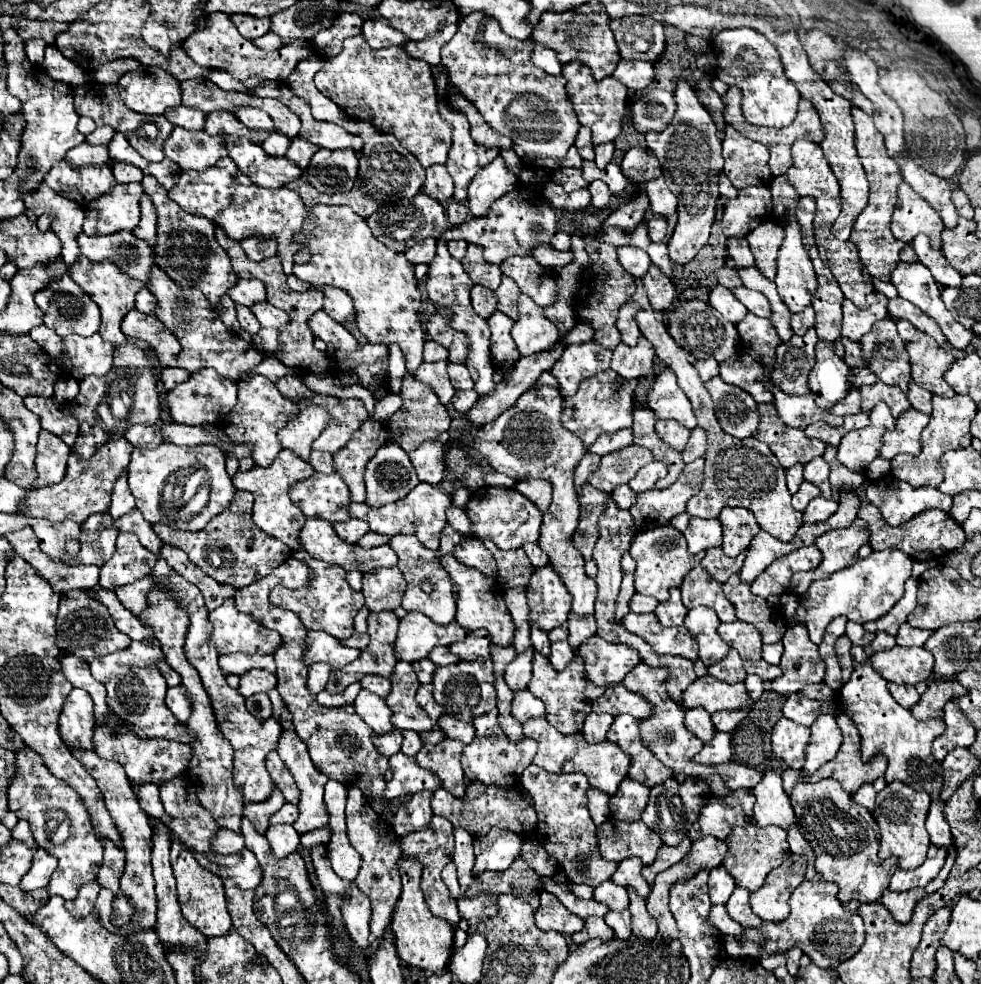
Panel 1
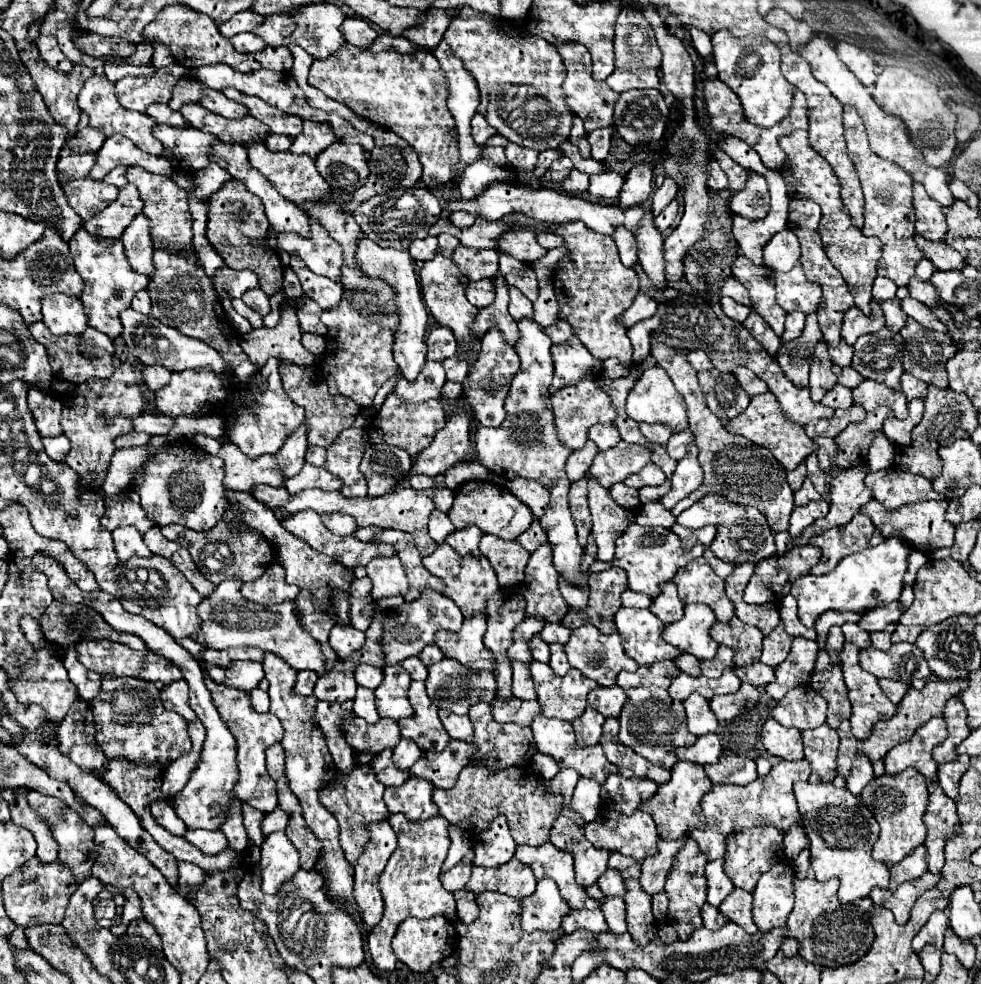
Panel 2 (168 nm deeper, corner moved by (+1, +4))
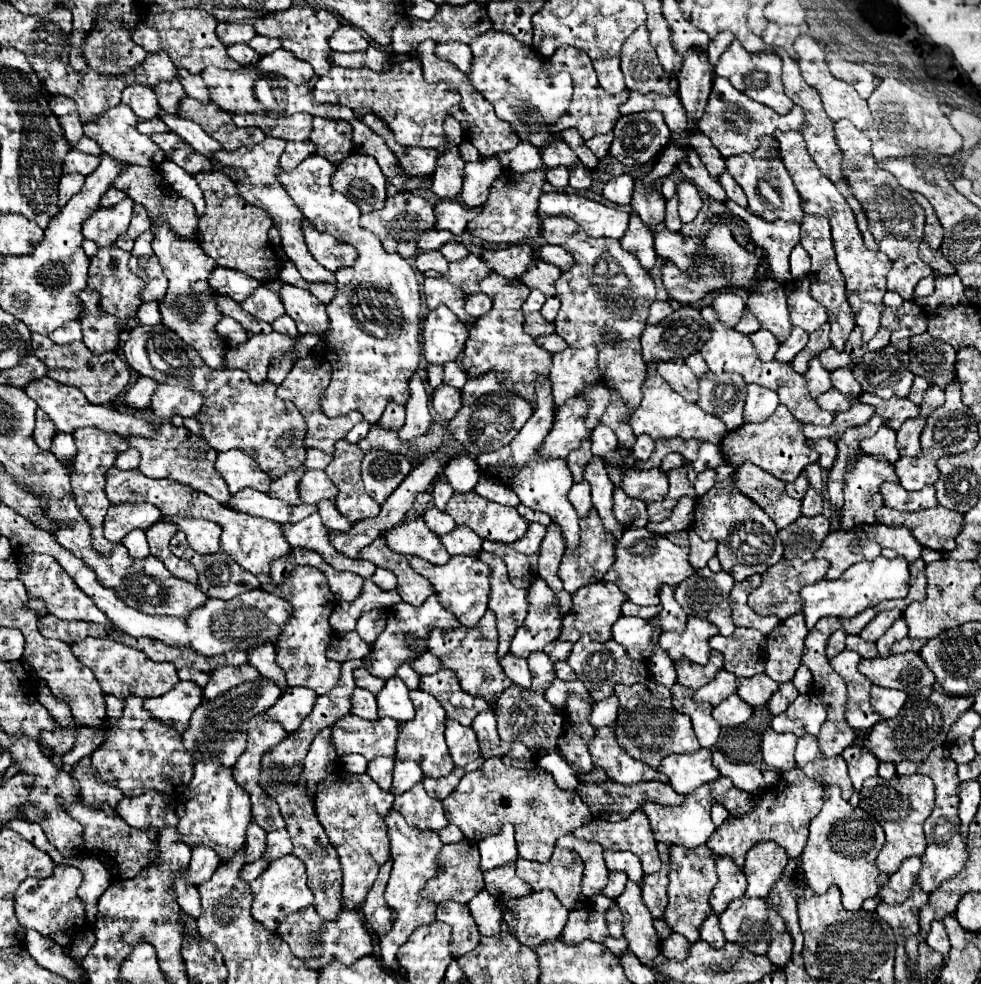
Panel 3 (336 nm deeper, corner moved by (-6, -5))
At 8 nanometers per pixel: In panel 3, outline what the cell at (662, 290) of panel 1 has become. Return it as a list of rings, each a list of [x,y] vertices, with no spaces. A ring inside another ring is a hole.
[[[636,180],[636,188],[632,194],[632,202],[630,202],[632,210],[640,216],[640,220],[648,226],[650,232],[656,232],[656,226],[660,222],[664,222],[664,198],[652,190],[652,192],[644,192],[642,190],[642,180]]]

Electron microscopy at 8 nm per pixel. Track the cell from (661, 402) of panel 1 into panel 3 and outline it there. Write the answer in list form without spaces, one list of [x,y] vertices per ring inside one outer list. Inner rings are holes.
[[[648,376],[642,388],[642,402],[630,416],[630,426],[636,436],[648,434],[654,440],[662,438],[682,438],[682,440],[708,440],[712,444],[720,444],[726,428],[716,420],[716,416],[704,414],[698,404],[686,402],[678,392],[670,388],[670,384],[662,376]]]

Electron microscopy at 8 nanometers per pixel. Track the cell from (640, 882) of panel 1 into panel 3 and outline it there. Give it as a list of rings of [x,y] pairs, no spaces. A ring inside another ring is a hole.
[[[606,850],[606,866],[610,870],[622,870],[628,874],[628,878],[636,884],[642,882],[642,864],[640,860],[632,854],[632,852],[612,852],[612,850]]]

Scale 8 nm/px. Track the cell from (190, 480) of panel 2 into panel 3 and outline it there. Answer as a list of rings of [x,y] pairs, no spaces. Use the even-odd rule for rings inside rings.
[[[170,516],[170,520],[178,526],[180,532],[186,534],[188,544],[200,554],[212,554],[220,550],[220,532],[222,528],[214,522],[202,518],[182,518]]]

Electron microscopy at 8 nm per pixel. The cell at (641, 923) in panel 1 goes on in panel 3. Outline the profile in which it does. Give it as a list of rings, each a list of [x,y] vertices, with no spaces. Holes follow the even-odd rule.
[[[626,882],[626,890],[616,898],[616,904],[620,906],[622,910],[622,916],[624,916],[624,938],[628,940],[628,948],[636,954],[636,958],[642,962],[642,964],[648,964],[652,962],[658,954],[660,954],[660,938],[656,934],[656,928],[654,928],[654,918],[650,914],[650,910],[644,906],[642,902],[642,890],[636,882]]]

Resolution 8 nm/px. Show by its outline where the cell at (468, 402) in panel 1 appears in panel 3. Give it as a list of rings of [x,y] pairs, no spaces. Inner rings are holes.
[[[442,384],[432,394],[432,406],[440,414],[442,420],[450,420],[456,414],[456,410],[460,410],[460,406],[462,406],[460,390],[456,390],[448,384]]]

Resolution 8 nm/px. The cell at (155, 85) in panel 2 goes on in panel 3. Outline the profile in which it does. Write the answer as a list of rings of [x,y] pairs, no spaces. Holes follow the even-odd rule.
[[[132,84],[124,88],[122,102],[128,104],[140,120],[150,120],[152,116],[158,116],[162,110],[158,104],[156,92],[144,84]]]

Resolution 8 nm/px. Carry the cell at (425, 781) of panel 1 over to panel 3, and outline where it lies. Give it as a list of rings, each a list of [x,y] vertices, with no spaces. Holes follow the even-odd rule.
[[[380,758],[380,760],[372,760],[368,764],[368,774],[382,790],[390,792],[390,788],[392,788],[392,768],[394,768],[394,760]]]

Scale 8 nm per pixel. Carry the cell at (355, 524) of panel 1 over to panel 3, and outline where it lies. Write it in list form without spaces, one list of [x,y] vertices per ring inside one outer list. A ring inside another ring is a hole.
[[[330,500],[320,502],[320,516],[322,516],[324,526],[330,532],[348,532],[352,528],[352,522],[346,516],[342,516]]]

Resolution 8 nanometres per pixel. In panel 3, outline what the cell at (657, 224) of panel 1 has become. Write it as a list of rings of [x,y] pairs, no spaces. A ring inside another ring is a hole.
[[[680,182],[676,186],[676,194],[680,198],[680,206],[678,206],[678,214],[682,224],[688,224],[696,218],[700,206],[702,206],[702,198],[698,194],[698,188],[692,182]]]

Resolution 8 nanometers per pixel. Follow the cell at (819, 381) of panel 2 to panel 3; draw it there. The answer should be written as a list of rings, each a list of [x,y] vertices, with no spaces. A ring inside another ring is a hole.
[[[814,358],[810,360],[810,368],[808,372],[804,374],[806,382],[808,382],[808,390],[810,390],[810,396],[812,398],[818,398],[820,394],[828,392],[832,388],[832,380],[830,380],[830,372],[822,366],[820,358]]]

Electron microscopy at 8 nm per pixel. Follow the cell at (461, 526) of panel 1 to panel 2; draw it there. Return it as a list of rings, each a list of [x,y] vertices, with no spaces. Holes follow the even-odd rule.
[[[441,487],[441,489],[435,491],[435,495],[431,499],[435,503],[435,509],[447,513],[451,509],[451,505],[453,505],[453,491],[447,489],[447,487]]]

